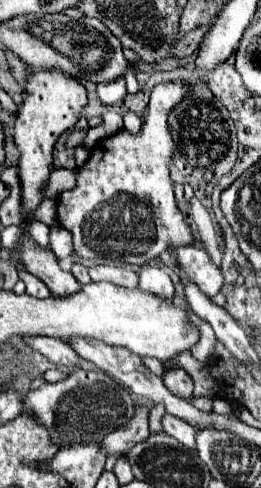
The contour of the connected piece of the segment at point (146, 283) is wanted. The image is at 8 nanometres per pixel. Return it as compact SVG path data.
M145 266L139 270L139 288L151 290L157 296L161 294L163 298L173 296L173 282L171 282L169 274L157 266Z

